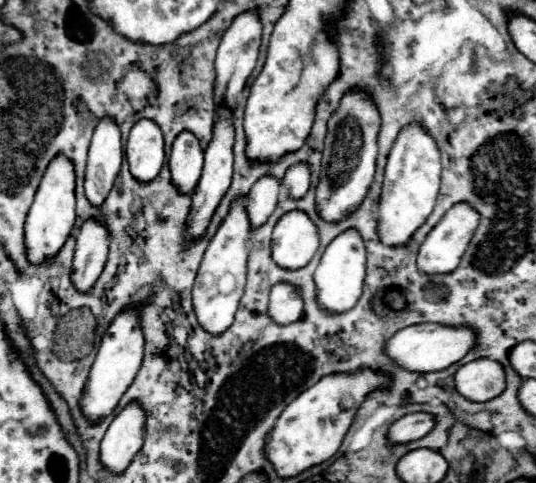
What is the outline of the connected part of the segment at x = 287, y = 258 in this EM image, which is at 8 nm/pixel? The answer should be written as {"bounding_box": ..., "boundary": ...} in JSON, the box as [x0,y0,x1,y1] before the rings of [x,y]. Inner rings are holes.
{"bounding_box":[273,212,319,270],"boundary":[[[301,212],[285,214],[273,230],[273,262],[285,270],[297,270],[309,264],[319,248],[315,224]]]}

